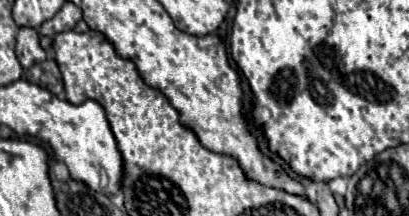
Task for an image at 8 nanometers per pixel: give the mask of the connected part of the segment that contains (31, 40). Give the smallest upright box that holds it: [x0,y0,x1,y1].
[17,26,47,68]

